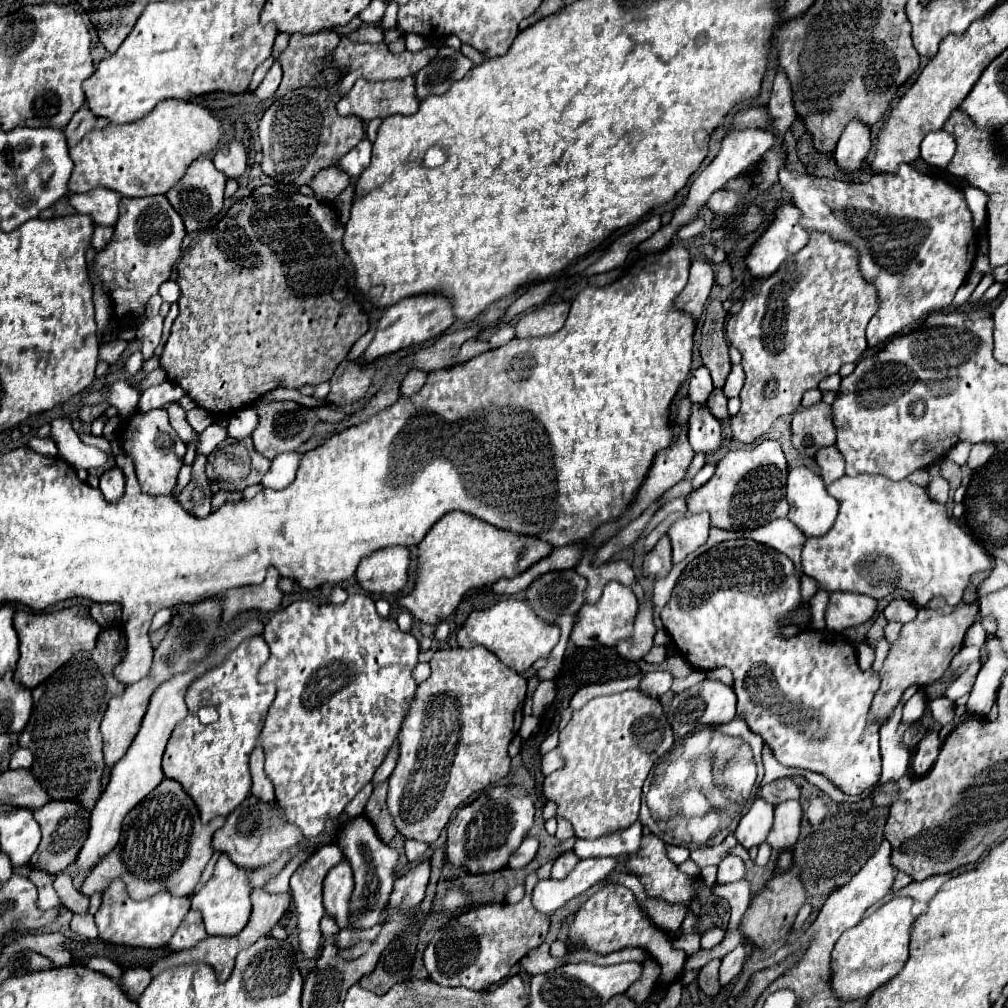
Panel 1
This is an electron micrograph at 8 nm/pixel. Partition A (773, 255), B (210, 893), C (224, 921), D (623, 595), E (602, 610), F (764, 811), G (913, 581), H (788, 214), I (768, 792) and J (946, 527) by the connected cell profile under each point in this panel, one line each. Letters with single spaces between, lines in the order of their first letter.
A H
B C
D E
F
G J
I

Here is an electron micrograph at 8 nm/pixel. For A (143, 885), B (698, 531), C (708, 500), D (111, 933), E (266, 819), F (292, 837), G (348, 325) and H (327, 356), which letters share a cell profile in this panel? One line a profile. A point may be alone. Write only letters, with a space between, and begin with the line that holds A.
A
B
C
D
E F
G H

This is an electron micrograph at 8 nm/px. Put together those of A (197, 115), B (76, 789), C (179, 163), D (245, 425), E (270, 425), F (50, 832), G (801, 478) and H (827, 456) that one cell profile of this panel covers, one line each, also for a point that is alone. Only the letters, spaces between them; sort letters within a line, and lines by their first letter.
A C
B
D
E
F
G
H

